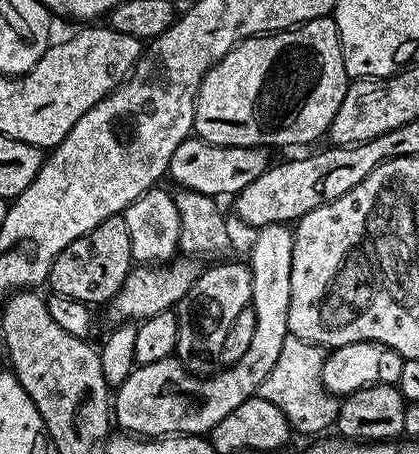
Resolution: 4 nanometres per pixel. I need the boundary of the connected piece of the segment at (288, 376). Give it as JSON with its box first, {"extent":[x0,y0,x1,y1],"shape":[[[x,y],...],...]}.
{"extent":[257,334,340,437],"shape":[[[289,334],[283,342],[278,362],[270,375],[259,387],[257,394],[264,400],[270,401],[289,419],[289,426],[297,436],[312,435],[320,437],[325,434],[327,427],[331,428],[338,417],[340,399],[331,395],[322,385],[322,365],[324,364],[325,348],[319,343],[311,343]]]}

